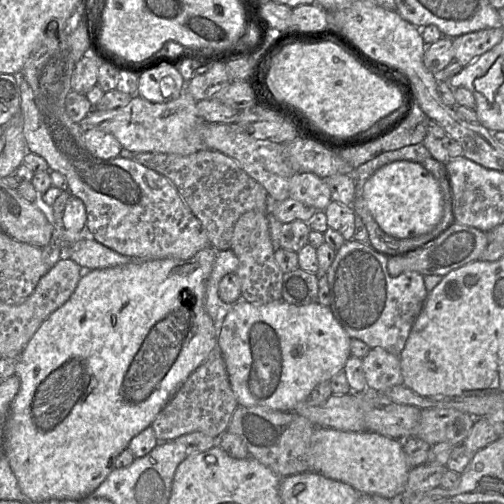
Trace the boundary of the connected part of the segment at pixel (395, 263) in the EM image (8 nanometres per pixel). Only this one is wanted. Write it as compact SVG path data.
M454 223L437 238L409 251L403 252L401 255L387 256L387 270L393 277L403 272L415 271L425 275L445 276L452 270L458 269L473 261L479 260L480 255L489 244L486 232L476 228Z

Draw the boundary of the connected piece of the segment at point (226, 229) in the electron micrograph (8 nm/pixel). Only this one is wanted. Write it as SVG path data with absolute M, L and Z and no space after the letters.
M210 149L190 155L161 152L138 152L134 161L164 175L171 180L178 193L199 219L209 243L217 250L231 249L233 229L241 215L248 211L266 214L270 199L267 190L251 178L231 157Z

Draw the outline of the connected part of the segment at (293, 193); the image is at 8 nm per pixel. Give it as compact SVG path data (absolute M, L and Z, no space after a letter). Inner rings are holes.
M295 173L289 181L289 198L324 211L331 200L326 182L314 173Z

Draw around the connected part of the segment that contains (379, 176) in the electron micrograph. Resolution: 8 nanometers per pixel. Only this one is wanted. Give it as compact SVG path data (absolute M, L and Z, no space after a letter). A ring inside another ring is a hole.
M395 161L377 169L365 182L363 197L379 227L389 236L409 239L432 231L443 217L443 197L434 176L421 164Z

